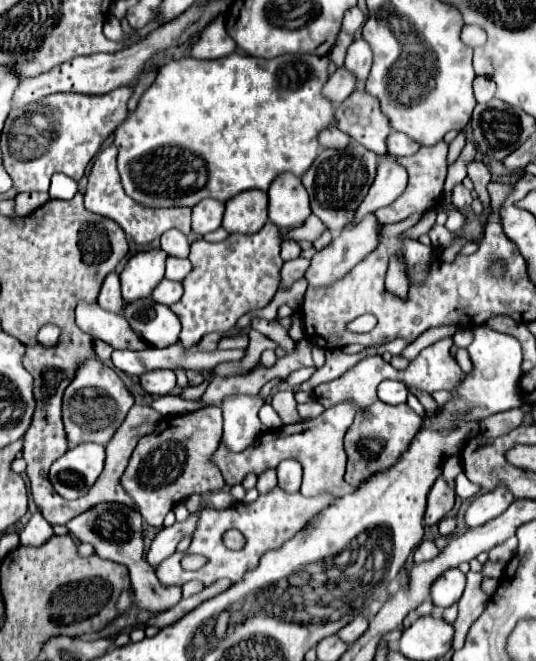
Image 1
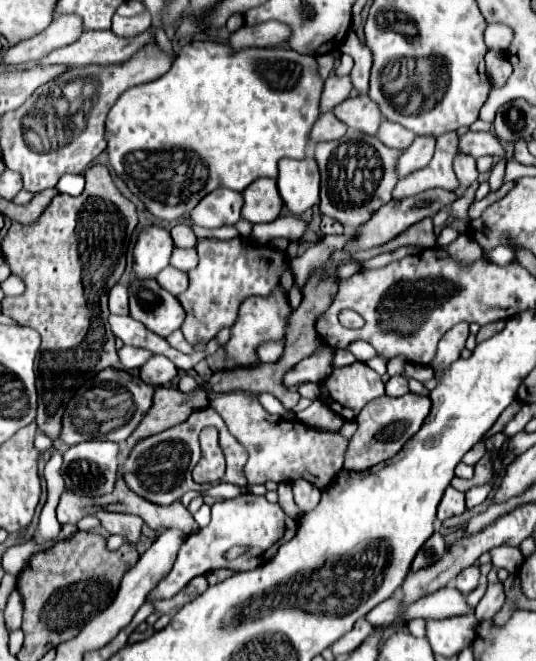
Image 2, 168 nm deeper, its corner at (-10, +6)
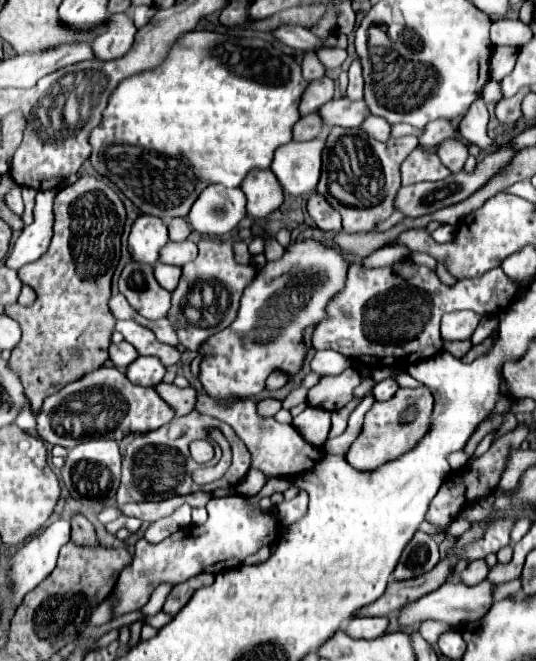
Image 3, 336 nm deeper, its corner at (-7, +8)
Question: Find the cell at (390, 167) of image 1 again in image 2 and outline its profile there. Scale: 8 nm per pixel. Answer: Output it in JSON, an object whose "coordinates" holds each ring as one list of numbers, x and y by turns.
{"coordinates":[[417,136,413,146,403,150,401,156,397,158,395,174,399,178,405,178,405,176,409,176,415,170,425,168,429,164,429,160,433,158,433,148,435,148,435,138,421,138,421,136]]}

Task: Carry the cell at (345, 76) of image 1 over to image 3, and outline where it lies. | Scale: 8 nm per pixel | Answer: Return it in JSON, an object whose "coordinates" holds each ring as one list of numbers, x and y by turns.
{"coordinates":[[328,76,314,80,314,82,308,84,308,88,302,94,300,114,306,116,306,114,312,114,312,112,318,112,318,108,322,104,330,102,332,98,334,98,334,80,328,78]]}

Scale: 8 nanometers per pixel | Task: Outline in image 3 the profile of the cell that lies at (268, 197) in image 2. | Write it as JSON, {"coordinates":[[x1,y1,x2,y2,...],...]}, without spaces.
{"coordinates":[[250,170,240,188,248,198,248,214,254,218,266,218,284,202,282,186,272,170]]}

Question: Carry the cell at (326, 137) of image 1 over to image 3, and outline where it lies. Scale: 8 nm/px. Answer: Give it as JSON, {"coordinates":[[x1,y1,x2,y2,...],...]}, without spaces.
{"coordinates":[[308,114,308,116,302,116,296,126,292,128,292,138,298,140,298,142,304,142,304,140,314,140,322,134,322,120,318,114]]}

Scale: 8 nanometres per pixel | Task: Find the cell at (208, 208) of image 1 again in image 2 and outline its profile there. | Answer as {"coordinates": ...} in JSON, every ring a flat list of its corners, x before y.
{"coordinates":[[217,188,191,210,191,218,195,224,205,228,231,226,241,218,241,206,243,198,239,192]]}

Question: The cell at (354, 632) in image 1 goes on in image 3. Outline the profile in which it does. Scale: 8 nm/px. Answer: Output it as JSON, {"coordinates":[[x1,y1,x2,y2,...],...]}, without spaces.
{"coordinates":[[484,580,476,586,466,586,464,582,444,582,436,592,430,592,426,594,424,598,412,602,412,604,406,604,402,610,400,610,400,624,408,626,408,624,414,624,414,622,422,622,422,620,440,620,440,622,448,622,448,624,454,624,454,626,460,626,460,624,468,624,468,622,474,622,474,620,480,620,492,606,494,602,494,584,490,580]]}

